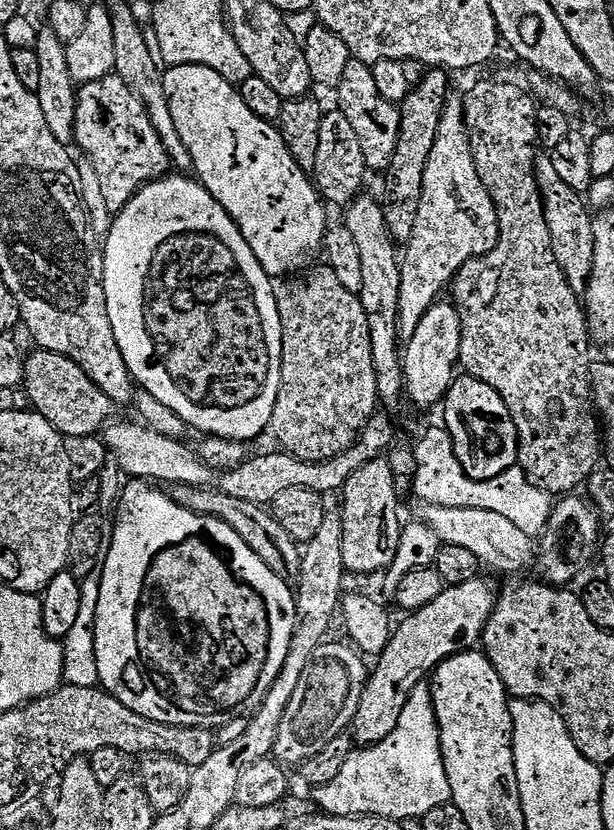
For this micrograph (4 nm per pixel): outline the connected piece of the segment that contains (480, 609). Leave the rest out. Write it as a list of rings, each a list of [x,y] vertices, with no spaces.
[[[484,578],[453,584],[445,587],[434,602],[405,615],[405,620],[395,625],[386,650],[382,650],[375,661],[376,668],[374,664],[371,669],[362,702],[358,702],[358,714],[352,719],[350,735],[357,745],[377,744],[394,734],[394,726],[398,726],[398,718],[402,718],[402,710],[414,686],[427,681],[443,660],[457,652],[475,649],[483,641],[484,628],[496,608],[497,599],[497,589],[492,589]]]

